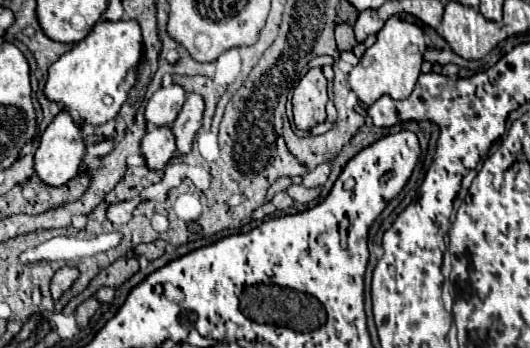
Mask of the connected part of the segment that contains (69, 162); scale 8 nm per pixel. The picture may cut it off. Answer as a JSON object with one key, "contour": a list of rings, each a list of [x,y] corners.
{"contour":[[[60,111],[54,117],[54,121],[48,125],[48,129],[44,131],[40,147],[38,147],[36,155],[34,155],[36,175],[48,185],[54,185],[54,187],[64,185],[64,183],[68,183],[70,179],[74,179],[80,173],[80,163],[82,163],[84,155],[86,155],[86,145],[84,145],[84,139],[82,139],[80,125],[76,125],[72,121],[68,111]]]}

